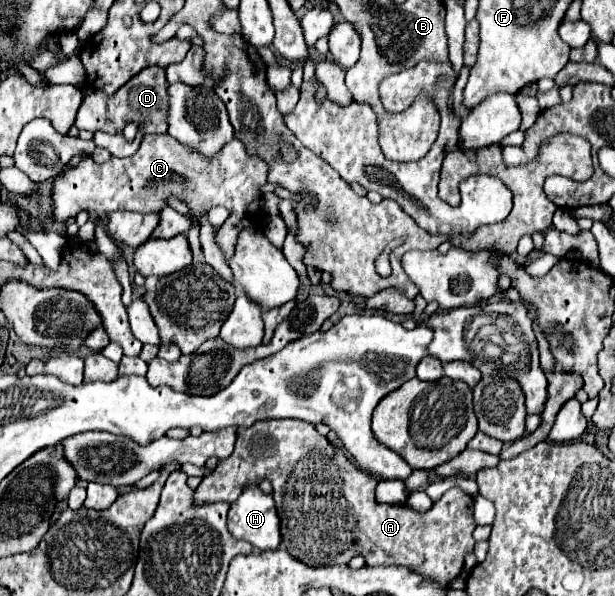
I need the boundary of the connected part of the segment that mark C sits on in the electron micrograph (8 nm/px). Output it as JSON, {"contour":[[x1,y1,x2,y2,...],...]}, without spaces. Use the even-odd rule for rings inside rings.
{"contour":[[146,133,132,157,112,157,106,163,96,163,92,157,84,157,76,167,66,167,54,179,50,221,64,223,68,217,76,217,80,211,88,211,98,217,104,217,112,211,160,213,162,207,168,207,166,199,170,195,184,201,194,219,200,219,200,215,208,209,222,205,230,211,230,217,216,229,216,243,226,259,230,259,242,229,262,229,262,211,250,213,248,205,254,199,260,199,260,189,268,183,266,177,268,163,262,157,250,157,238,139,226,143,220,155,214,161,208,161,180,145,168,133]]}

